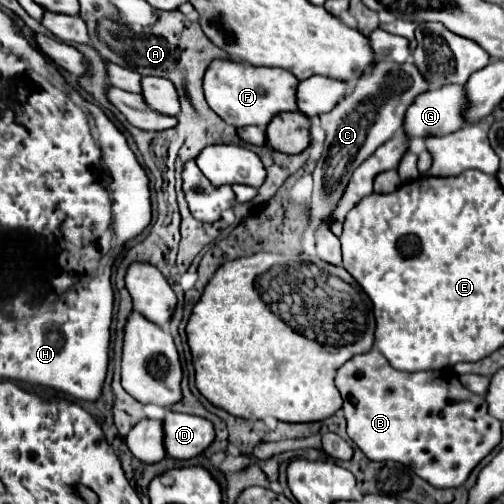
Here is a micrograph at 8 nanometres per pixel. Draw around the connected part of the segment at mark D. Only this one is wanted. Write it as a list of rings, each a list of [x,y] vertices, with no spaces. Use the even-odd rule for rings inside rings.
[[[168,411],[164,417],[164,447],[172,459],[192,459],[214,439],[208,419]]]

